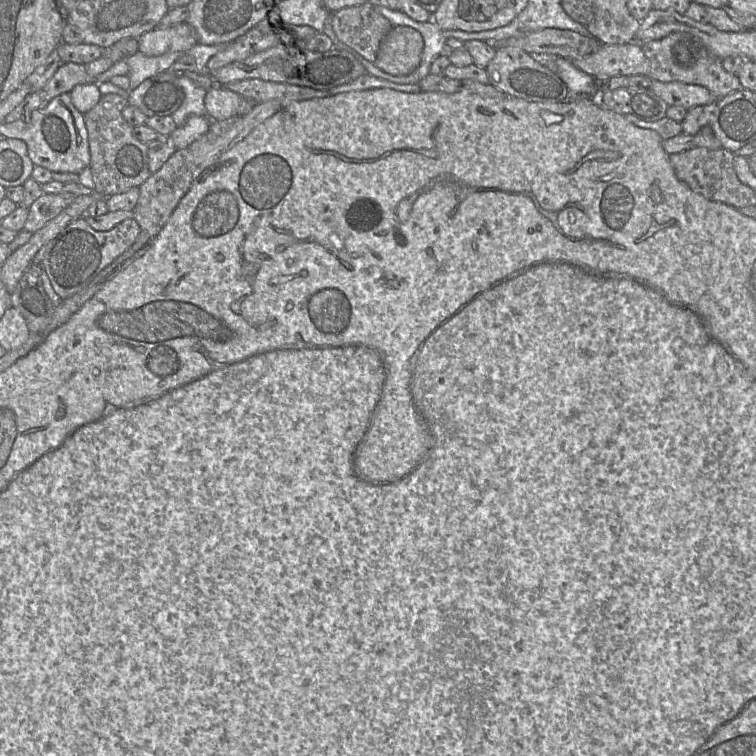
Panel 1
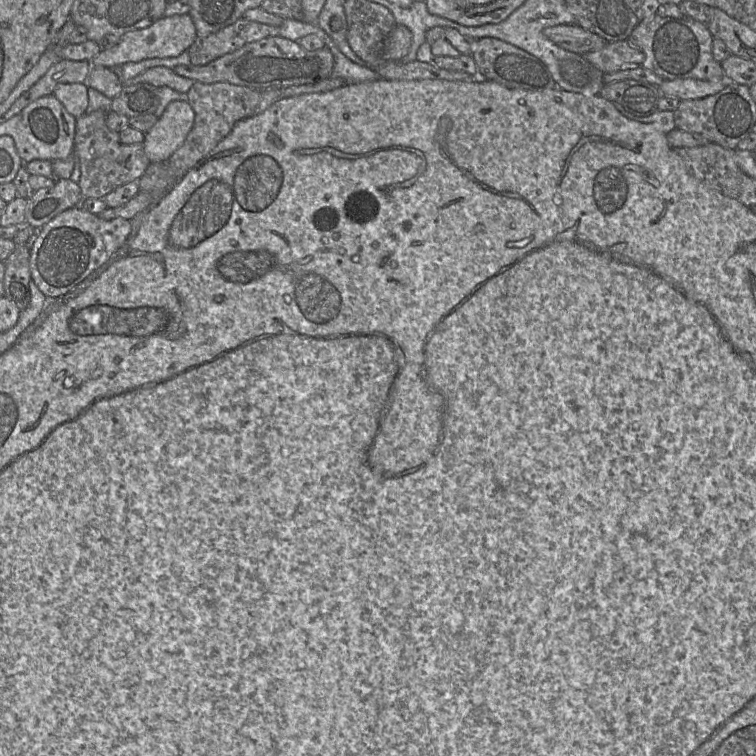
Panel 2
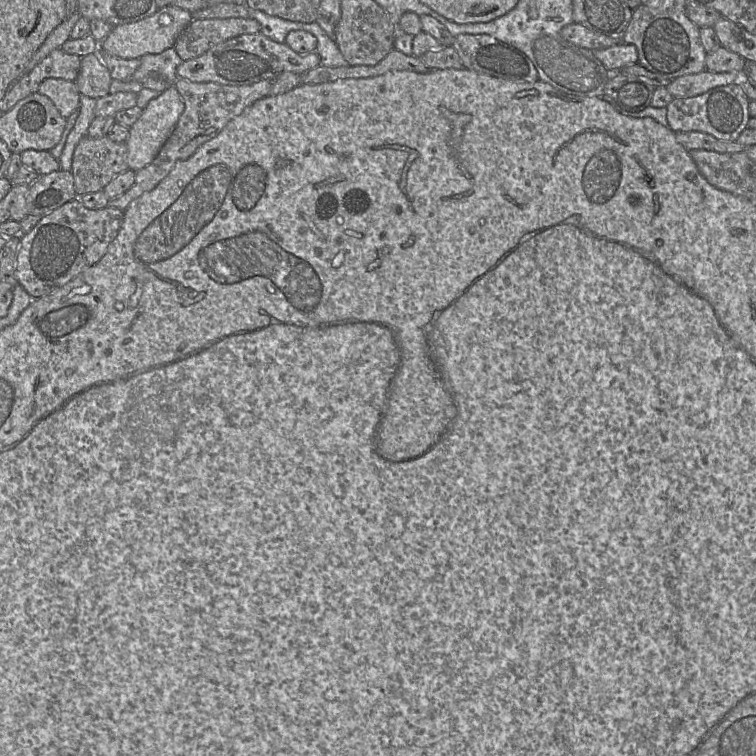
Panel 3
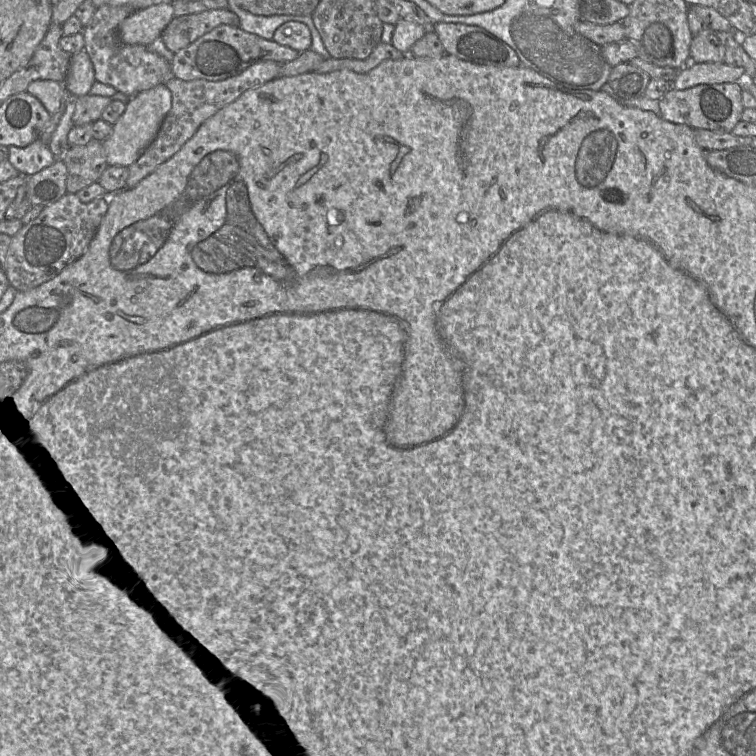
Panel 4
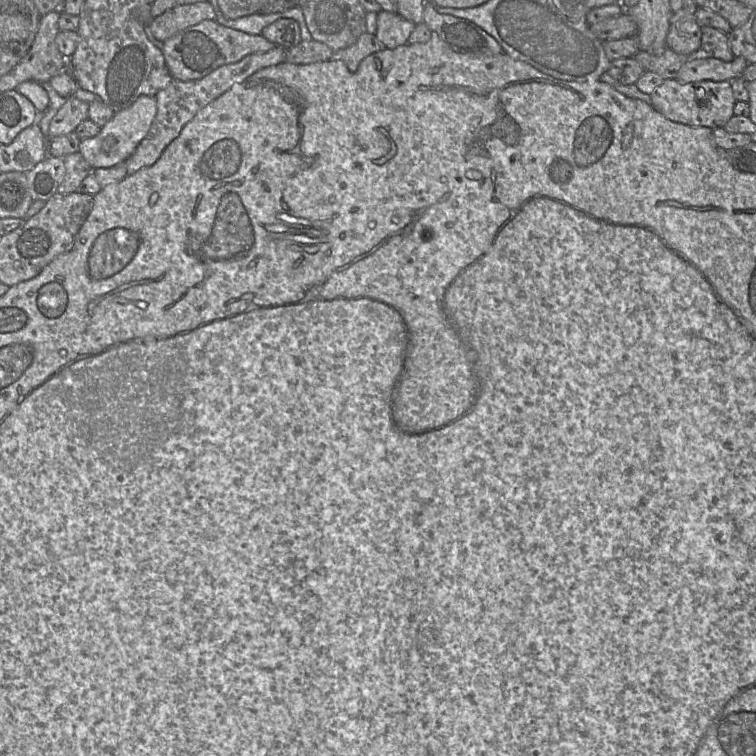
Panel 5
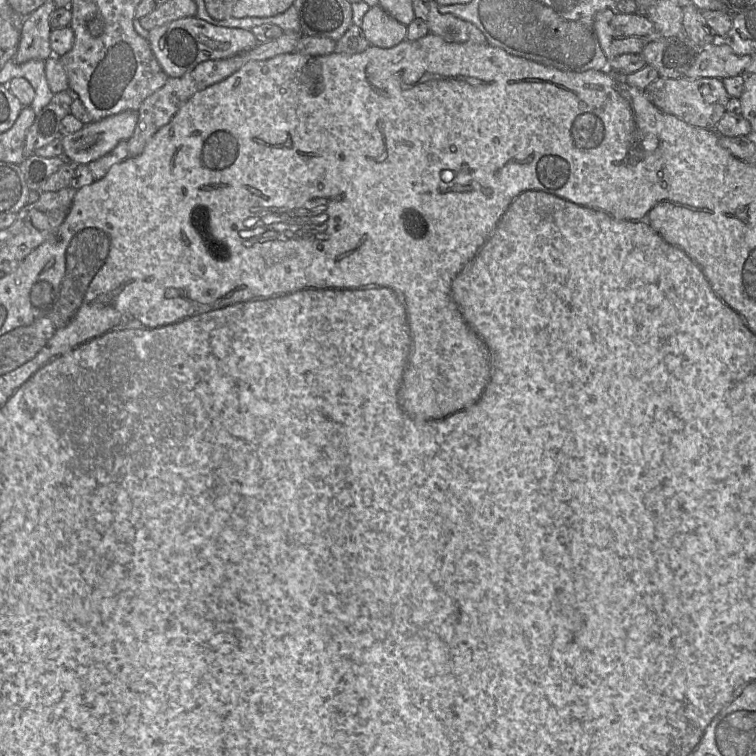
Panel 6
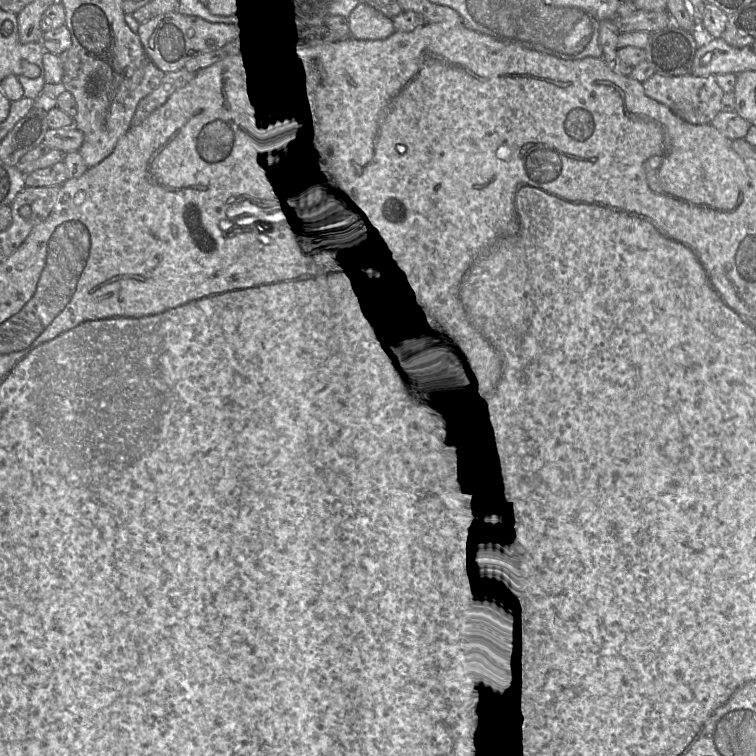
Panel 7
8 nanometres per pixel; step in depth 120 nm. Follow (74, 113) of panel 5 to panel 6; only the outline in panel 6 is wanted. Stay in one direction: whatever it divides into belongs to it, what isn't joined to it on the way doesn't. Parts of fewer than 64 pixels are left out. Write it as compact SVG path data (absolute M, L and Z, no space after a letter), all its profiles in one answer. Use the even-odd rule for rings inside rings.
M50 102L35 114L35 120L26 133L23 147L26 158L31 156L36 149L56 139L61 139L61 121L69 113L69 106Z

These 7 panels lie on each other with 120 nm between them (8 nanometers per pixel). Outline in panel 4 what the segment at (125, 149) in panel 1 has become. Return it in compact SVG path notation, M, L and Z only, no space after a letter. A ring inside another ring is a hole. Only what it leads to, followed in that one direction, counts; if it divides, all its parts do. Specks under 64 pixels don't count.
M94 139L86 145L70 147L61 161L67 168L66 190L71 194L98 182L109 166L102 142Z

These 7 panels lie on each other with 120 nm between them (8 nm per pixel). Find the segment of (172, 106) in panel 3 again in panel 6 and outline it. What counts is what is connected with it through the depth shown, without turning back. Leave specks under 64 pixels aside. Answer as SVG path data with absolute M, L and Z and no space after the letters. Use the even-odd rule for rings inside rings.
M129 110L116 115L105 117L97 122L84 124L79 131L63 134L61 143L63 157L74 164L89 164L112 151L119 142L126 141L134 133L138 121L138 111Z

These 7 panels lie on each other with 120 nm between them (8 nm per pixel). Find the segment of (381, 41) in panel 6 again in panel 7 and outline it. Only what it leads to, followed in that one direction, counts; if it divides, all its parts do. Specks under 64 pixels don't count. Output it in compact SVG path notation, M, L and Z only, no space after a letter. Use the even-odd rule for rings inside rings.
M359 3L348 17L350 35L359 40L380 40L396 29L391 18L366 3Z

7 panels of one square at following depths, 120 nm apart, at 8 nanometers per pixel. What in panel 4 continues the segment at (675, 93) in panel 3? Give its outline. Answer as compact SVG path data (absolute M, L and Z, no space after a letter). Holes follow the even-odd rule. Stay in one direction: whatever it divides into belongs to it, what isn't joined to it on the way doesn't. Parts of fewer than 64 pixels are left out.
M689 63L679 70L670 88L685 90L697 85L741 83L747 79L741 67L732 67L725 63Z

